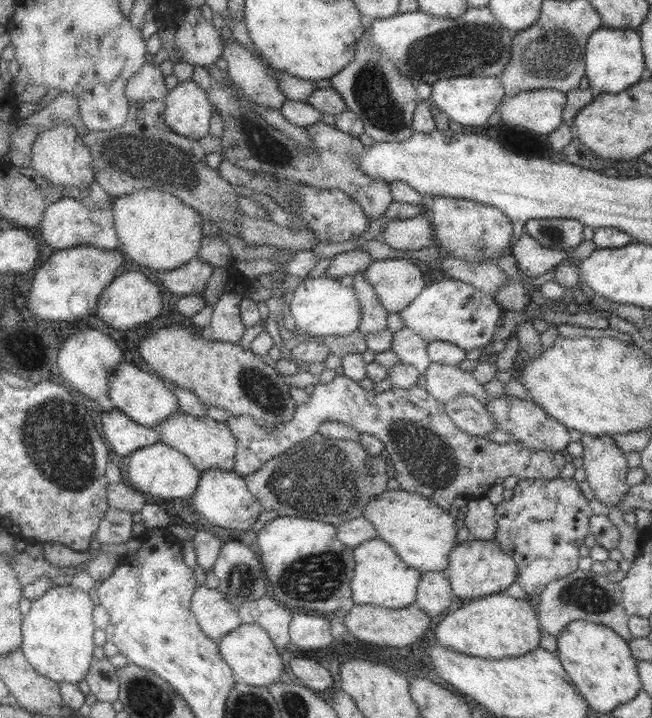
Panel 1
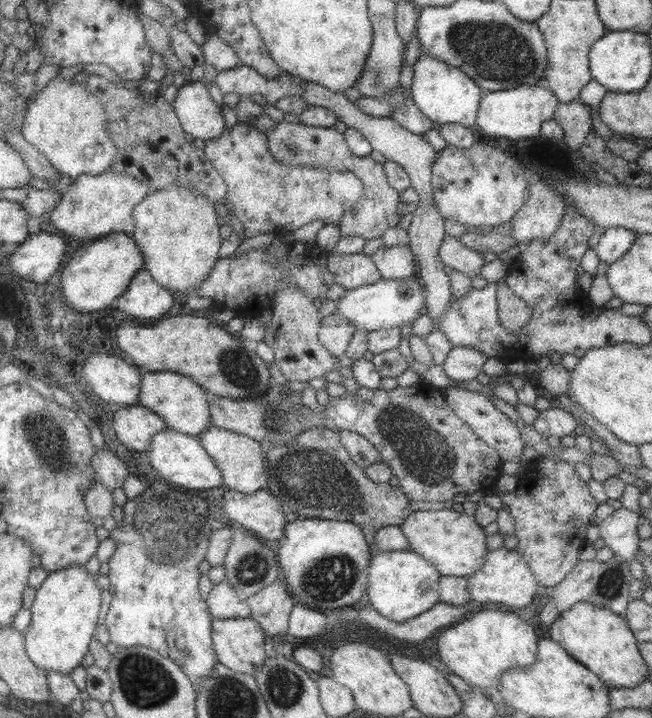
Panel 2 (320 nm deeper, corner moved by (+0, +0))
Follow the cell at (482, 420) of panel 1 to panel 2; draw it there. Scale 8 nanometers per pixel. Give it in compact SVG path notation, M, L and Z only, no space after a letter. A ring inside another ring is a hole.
M457 387L442 390L453 412L487 445L497 453L502 462L515 460L522 454L524 442L515 425L489 401L488 397Z

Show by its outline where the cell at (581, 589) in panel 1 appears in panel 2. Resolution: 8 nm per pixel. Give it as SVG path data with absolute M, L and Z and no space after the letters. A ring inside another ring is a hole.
M613 555L605 562L592 560L579 561L565 575L565 578L558 582L551 594L543 598L542 603L553 603L560 612L571 608L580 602L590 602L603 609L612 610L615 614L623 616L628 603L631 601L629 592L629 581L632 579L629 573L629 562L621 557Z

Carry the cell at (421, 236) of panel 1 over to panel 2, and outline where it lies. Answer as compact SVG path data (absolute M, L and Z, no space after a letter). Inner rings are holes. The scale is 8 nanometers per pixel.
M449 235L442 239L438 256L444 266L461 272L470 279L479 276L479 269L484 264L481 253L463 246L458 238Z

